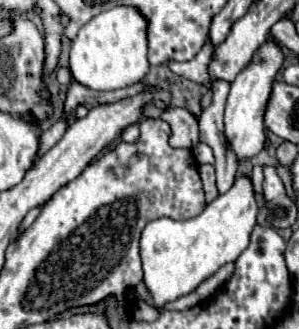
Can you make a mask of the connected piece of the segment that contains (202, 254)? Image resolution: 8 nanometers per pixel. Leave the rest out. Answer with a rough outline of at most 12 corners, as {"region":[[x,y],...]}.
{"region":[[241,175],[201,215],[149,221],[141,263],[153,307],[191,293],[249,245]]}

